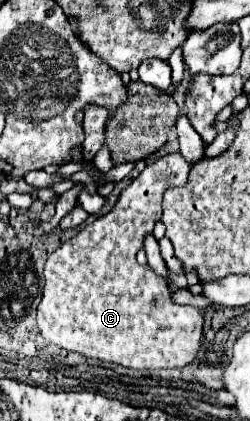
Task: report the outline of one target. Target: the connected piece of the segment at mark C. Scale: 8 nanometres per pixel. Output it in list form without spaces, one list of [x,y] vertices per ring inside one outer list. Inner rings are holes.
[[[181,153],[159,157],[133,179],[105,217],[85,225],[77,235],[67,239],[49,255],[43,271],[43,299],[37,307],[37,327],[47,343],[131,369],[173,369],[195,359],[203,339],[203,315],[197,307],[173,303],[167,283],[155,275],[149,265],[139,265],[135,261],[135,253],[143,247],[145,235],[151,233],[155,221],[161,219],[163,193],[167,187],[185,183],[189,169],[191,165],[181,157]]]

